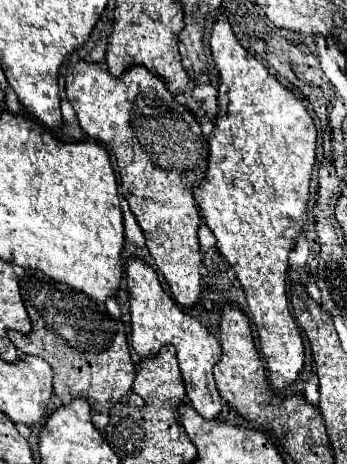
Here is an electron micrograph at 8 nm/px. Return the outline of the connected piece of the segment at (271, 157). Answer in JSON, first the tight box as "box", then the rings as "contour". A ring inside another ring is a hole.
{"box":[193,17,317,389],"contour":[[[219,17],[213,25],[209,43],[219,73],[219,111],[213,121],[215,129],[207,137],[209,163],[205,183],[193,189],[195,201],[205,223],[217,237],[217,249],[235,269],[235,275],[245,289],[249,311],[259,333],[261,353],[269,367],[269,381],[273,387],[281,389],[291,385],[303,369],[303,339],[289,313],[285,279],[289,267],[287,255],[303,229],[303,215],[307,211],[317,131],[305,105],[293,95],[291,89],[283,87],[249,51],[241,47],[225,17]]]}

